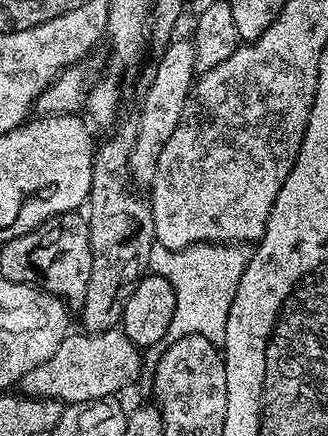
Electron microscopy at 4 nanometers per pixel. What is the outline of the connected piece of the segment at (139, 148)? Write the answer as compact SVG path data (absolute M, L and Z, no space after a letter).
M173 39L172 43L159 53L156 64L156 73L152 76L152 82L144 96L144 102L140 106L140 120L135 121L136 137L134 138L134 150L130 150L130 174L133 185L150 186L154 182L154 174L158 170L158 157L170 142L170 134L174 134L174 126L182 118L182 110L186 106L188 97L192 94L194 81L198 76L196 67L196 55L191 39Z

